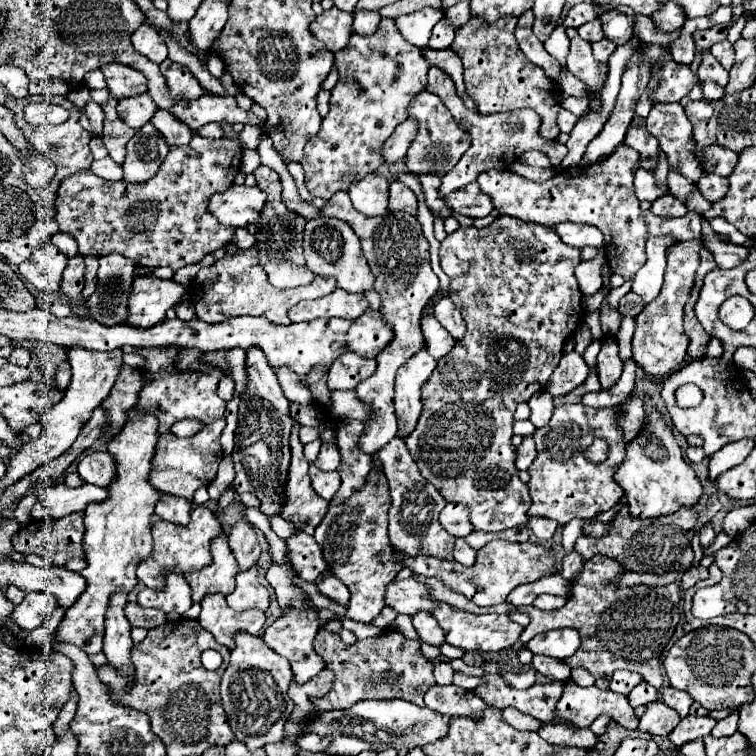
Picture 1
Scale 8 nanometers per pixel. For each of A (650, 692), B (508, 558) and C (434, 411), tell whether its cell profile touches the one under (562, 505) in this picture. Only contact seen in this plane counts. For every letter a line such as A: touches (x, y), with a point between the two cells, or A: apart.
A: apart
B: apart
C: touches (530, 499)

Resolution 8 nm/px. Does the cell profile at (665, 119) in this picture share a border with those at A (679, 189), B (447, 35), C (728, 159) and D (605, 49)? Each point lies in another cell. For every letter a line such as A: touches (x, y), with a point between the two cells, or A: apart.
A: touches (681, 175)
B: apart
C: touches (701, 166)
D: apart

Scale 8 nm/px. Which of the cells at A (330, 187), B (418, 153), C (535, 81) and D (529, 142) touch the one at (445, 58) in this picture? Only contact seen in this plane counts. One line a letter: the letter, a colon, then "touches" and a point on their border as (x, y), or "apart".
A: touches (425, 58)
B: apart
C: touches (462, 70)
D: touches (451, 79)

